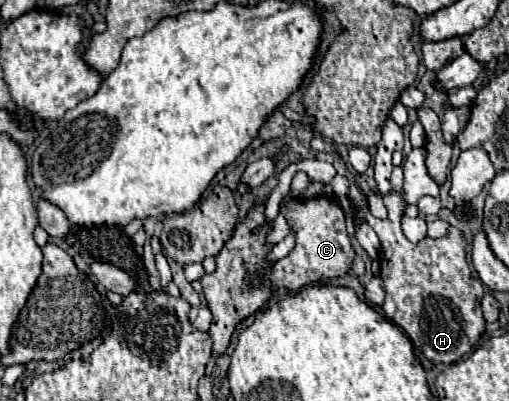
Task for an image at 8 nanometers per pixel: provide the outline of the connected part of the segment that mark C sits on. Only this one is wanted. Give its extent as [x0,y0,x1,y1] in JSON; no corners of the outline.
[271,198,355,290]

